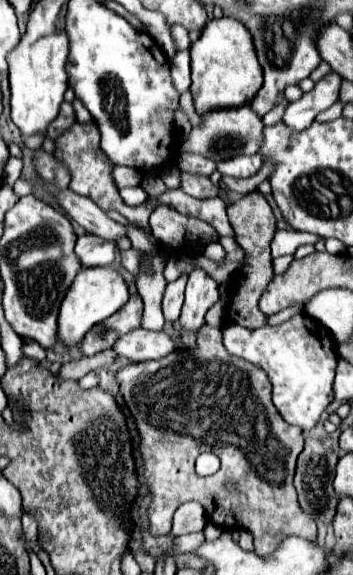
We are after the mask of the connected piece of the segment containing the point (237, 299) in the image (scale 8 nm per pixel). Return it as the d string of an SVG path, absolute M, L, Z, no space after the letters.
M254 190L254 192L242 196L238 202L230 204L228 206L228 218L230 218L232 228L236 230L236 242L246 250L246 260L248 260L248 264L240 270L242 280L232 280L230 312L228 312L230 316L228 318L234 324L246 328L260 328L267 325L268 320L268 317L260 312L258 300L260 300L260 294L264 292L264 288L268 286L268 282L274 276L272 258L270 258L270 242L272 242L274 232L276 232L276 220L274 220L274 214L272 214L266 198L258 190Z

